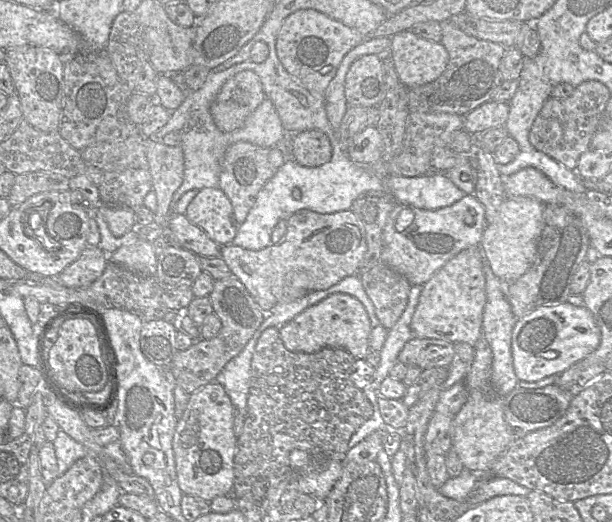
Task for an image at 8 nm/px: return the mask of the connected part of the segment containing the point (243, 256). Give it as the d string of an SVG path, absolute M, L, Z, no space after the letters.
M301 209L287 219L285 236L278 244L256 251L227 244L221 246L220 257L232 276L243 283L267 314L276 306L279 289L284 285L284 278L289 271L302 271L308 276L308 292L326 290L345 277L358 273L366 251L364 225L352 210L321 214Z

